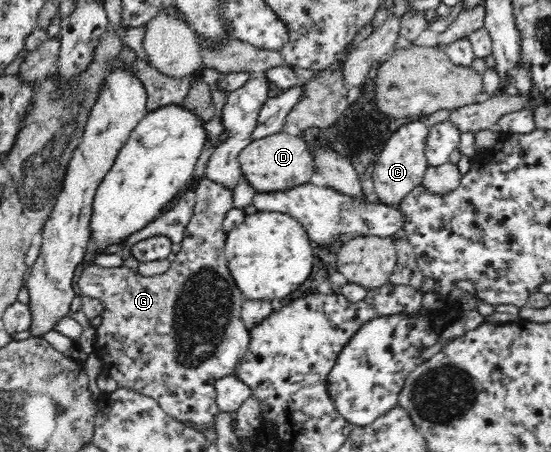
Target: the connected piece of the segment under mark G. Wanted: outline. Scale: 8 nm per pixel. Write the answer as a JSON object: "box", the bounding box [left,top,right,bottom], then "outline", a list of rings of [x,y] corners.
{"box":[76,178,251,426],"outline":[[[208,178],[197,184],[193,215],[186,225],[182,250],[176,254],[176,260],[167,272],[144,276],[123,266],[103,268],[93,264],[82,270],[76,282],[80,289],[79,296],[96,298],[104,305],[93,350],[102,361],[104,373],[114,379],[120,388],[134,389],[134,392],[157,400],[172,418],[194,422],[196,426],[213,426],[214,421],[219,419],[214,382],[218,378],[234,375],[248,352],[251,339],[241,317],[245,299],[235,285],[224,258],[227,234],[224,233],[223,223],[234,204],[233,190]]]}

